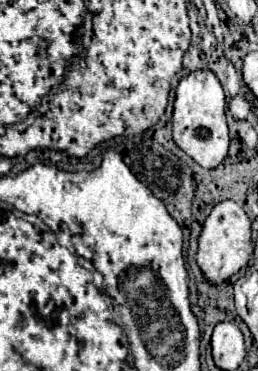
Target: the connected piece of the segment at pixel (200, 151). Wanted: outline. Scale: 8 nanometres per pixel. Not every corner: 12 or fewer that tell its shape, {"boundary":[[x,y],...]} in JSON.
{"boundary":[[210,69],[182,77],[176,145],[206,169],[228,155],[226,97]]}

